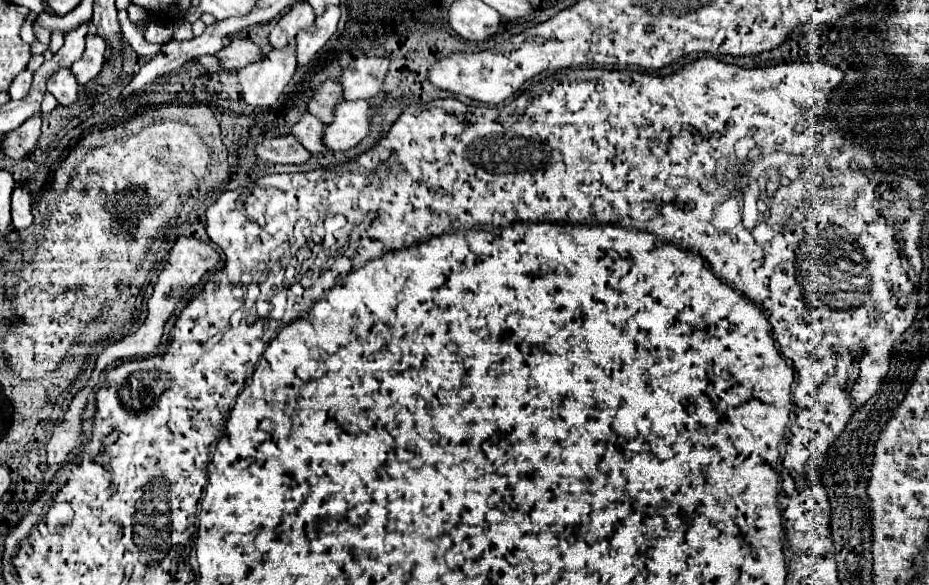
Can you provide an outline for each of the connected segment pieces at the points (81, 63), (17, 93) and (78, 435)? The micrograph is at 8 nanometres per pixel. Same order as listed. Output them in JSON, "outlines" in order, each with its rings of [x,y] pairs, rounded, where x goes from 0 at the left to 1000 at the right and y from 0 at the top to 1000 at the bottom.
{"outlines":[[[[104,58],[94,62],[94,82],[89,96],[76,113],[76,123],[81,126],[85,144],[94,144],[107,126],[113,106],[113,85],[115,85],[115,75],[111,72],[111,65],[107,65]]],[[[25,120],[25,126],[20,126],[20,130],[16,133],[16,140],[14,140],[12,150],[10,150],[12,171],[23,171],[23,168],[27,168],[27,161],[29,161],[29,154],[31,154],[31,147],[33,147],[33,133],[36,133],[36,126],[33,126],[31,120]]],[[[96,660],[81,674],[81,680],[76,684],[76,691],[70,704],[70,721],[66,721],[59,732],[59,738],[51,759],[51,790],[53,793],[66,793],[79,766],[89,759],[87,704],[94,691],[94,677],[96,677]]]]}

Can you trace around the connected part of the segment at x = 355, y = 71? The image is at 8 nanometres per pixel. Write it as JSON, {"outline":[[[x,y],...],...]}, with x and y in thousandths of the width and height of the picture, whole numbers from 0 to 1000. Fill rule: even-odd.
{"outline":[[[384,96],[367,123],[365,140],[369,147],[371,171],[397,171],[408,161],[412,133],[417,126],[419,103],[402,96]]]}

